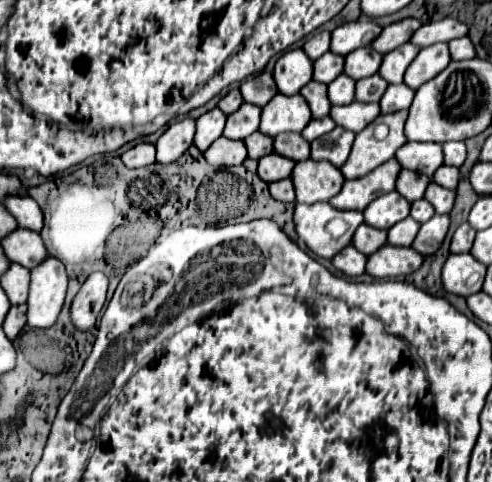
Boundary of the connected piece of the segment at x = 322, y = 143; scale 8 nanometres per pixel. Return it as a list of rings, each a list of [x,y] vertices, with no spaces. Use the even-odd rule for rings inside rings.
[[[334,128],[326,136],[320,136],[310,144],[310,158],[312,160],[328,160],[334,166],[342,166],[350,154],[354,132],[348,132],[344,128]]]

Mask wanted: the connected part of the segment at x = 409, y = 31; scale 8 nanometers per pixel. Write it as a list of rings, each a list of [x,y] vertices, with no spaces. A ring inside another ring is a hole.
[[[404,18],[400,22],[394,22],[394,24],[382,28],[380,36],[376,36],[376,40],[372,40],[370,48],[376,48],[376,52],[380,52],[380,54],[388,54],[390,50],[406,44],[418,28],[420,28],[420,22],[416,18]]]

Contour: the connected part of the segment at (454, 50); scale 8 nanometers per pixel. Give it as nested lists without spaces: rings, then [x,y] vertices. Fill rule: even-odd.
[[[466,36],[448,42],[448,48],[450,48],[450,56],[452,56],[452,60],[474,58],[474,46],[472,46],[472,42],[470,42]]]

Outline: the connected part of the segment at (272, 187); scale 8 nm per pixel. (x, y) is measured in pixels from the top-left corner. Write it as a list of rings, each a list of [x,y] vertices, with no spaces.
[[[290,178],[268,184],[268,190],[270,190],[270,196],[278,202],[294,202],[294,188]]]

